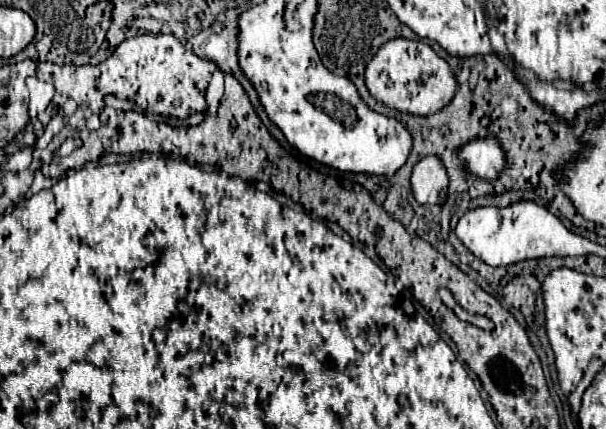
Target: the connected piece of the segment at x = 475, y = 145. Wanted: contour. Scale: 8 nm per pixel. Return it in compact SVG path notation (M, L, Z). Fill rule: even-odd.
M496 137L470 141L466 147L458 149L458 157L468 163L472 175L482 179L496 179L506 165L504 151Z

